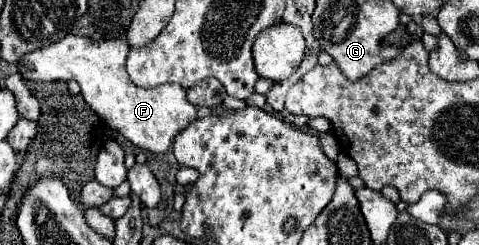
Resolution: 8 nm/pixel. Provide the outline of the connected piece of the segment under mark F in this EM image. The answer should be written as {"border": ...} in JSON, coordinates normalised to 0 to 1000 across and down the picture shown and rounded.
{"border":[[[138,143],[104,192],[50,224],[50,241],[38,257],[38,282],[58,331],[163,331],[175,412],[225,518],[246,527],[292,608],[342,624],[359,592],[363,559],[409,486],[409,437],[388,412],[388,371],[367,339],[347,339],[317,363],[280,347],[259,273],[263,224],[263,167],[192,167],[188,151],[171,143]]]}

